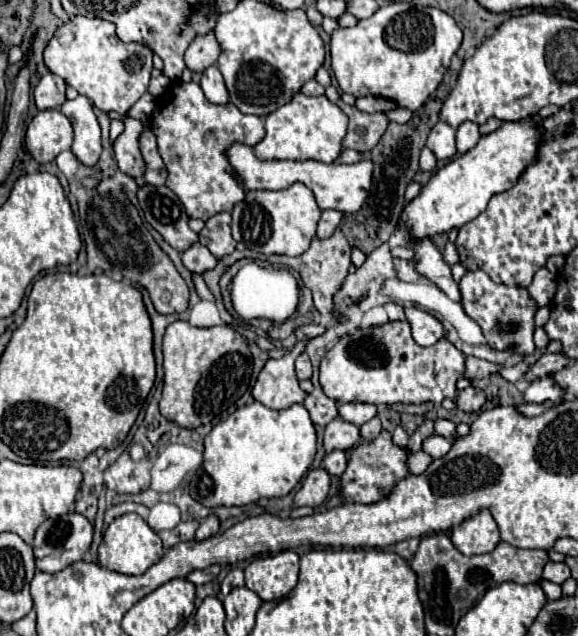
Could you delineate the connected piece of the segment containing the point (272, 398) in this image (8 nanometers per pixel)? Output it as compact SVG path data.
M305 336L298 341L292 352L278 360L268 360L266 366L262 368L254 388L252 396L266 404L268 408L280 410L280 408L290 408L292 404L304 402L306 392L298 386L298 378L295 372L295 360L300 352L304 352L310 339Z

